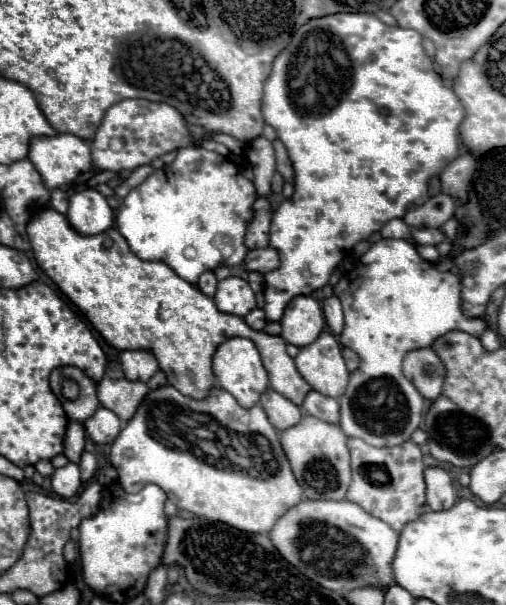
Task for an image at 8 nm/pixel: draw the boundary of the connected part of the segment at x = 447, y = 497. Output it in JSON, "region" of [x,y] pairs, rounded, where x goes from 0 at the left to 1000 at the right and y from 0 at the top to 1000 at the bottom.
{"region":[[[868,772],[840,775],[844,798],[844,835],[848,841],[891,841],[903,828],[903,805],[883,779]]]}

